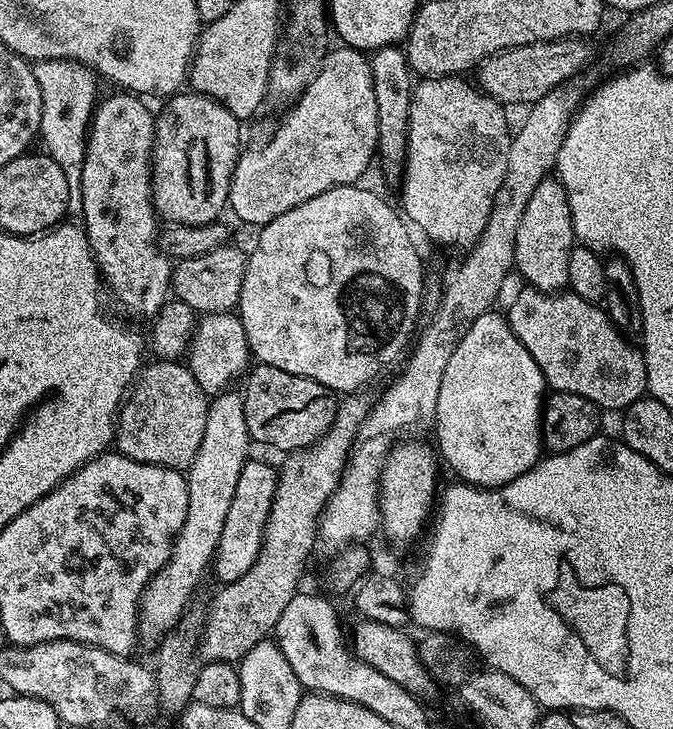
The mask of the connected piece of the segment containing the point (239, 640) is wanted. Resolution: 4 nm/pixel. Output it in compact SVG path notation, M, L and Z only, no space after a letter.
M368 394L345 395L339 401L328 433L318 442L283 457L284 465L278 468L276 489L258 558L242 578L219 589L221 592L213 600L212 609L206 612L198 641L201 661L236 664L250 649L258 646L258 642L273 635L278 618L282 618L282 610L286 610L290 598L297 594L296 583L304 572L304 562L312 546L318 542L320 515L340 484L360 423L374 405L373 397L364 395Z

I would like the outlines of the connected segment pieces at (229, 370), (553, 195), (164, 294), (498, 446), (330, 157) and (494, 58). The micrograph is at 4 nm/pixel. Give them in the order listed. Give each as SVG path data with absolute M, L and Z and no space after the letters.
M235 311L219 312L199 317L196 330L186 353L186 366L194 374L194 382L202 386L208 397L229 391L236 379L247 373L250 367L250 353L246 330Z
M545 178L530 194L526 210L522 213L522 222L518 222L516 239L517 273L524 275L523 283L540 292L559 292L568 288L568 267L570 250L574 247L576 235L570 218L570 202L559 179Z
M116 94L95 107L84 145L82 166L82 227L100 267L103 283L128 316L155 318L170 299L173 261L156 241L158 217L152 205L152 139L156 133L154 112L136 94Z
M489 310L486 314L482 314L482 318L474 321L474 326L470 326L470 330L466 330L466 334L462 334L462 342L458 342L458 346L454 346L454 354L451 356L446 370L442 373L442 386L438 390L438 410L434 417L434 433L436 432L434 444L438 449L439 459L443 463L444 460L448 463L448 468L456 475L453 477L457 481L473 484L475 488L501 488L506 486L506 482L514 482L514 478L526 474L526 470L530 470L542 458L540 417L544 415L545 399L546 385L542 370L538 370L538 362L534 362L534 358L530 358L530 350L526 350L526 346L522 346L522 342L518 342L514 330L508 324L507 315L500 313L499 316L496 310Z
M333 47L324 57L320 73L310 82L308 89L297 96L284 121L269 138L268 144L245 147L230 182L228 208L244 224L263 226L278 214L286 214L294 206L302 206L310 198L343 184L363 181L368 163L376 156L378 142L378 105L374 103L374 78L370 72L370 60L358 48Z
M584 38L566 40L547 40L534 42L526 46L514 46L501 52L495 52L478 66L474 77L481 92L499 104L537 104L550 90L565 85L575 71L580 71L592 60L592 48Z

